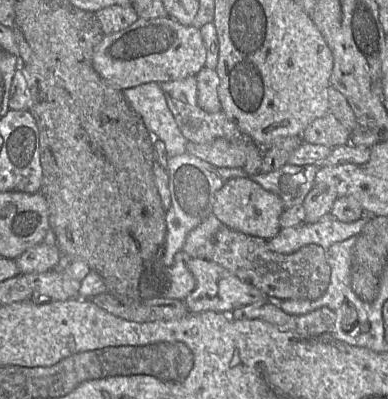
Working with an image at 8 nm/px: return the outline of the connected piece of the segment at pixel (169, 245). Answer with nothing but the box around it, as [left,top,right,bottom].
[161,152,246,267]

